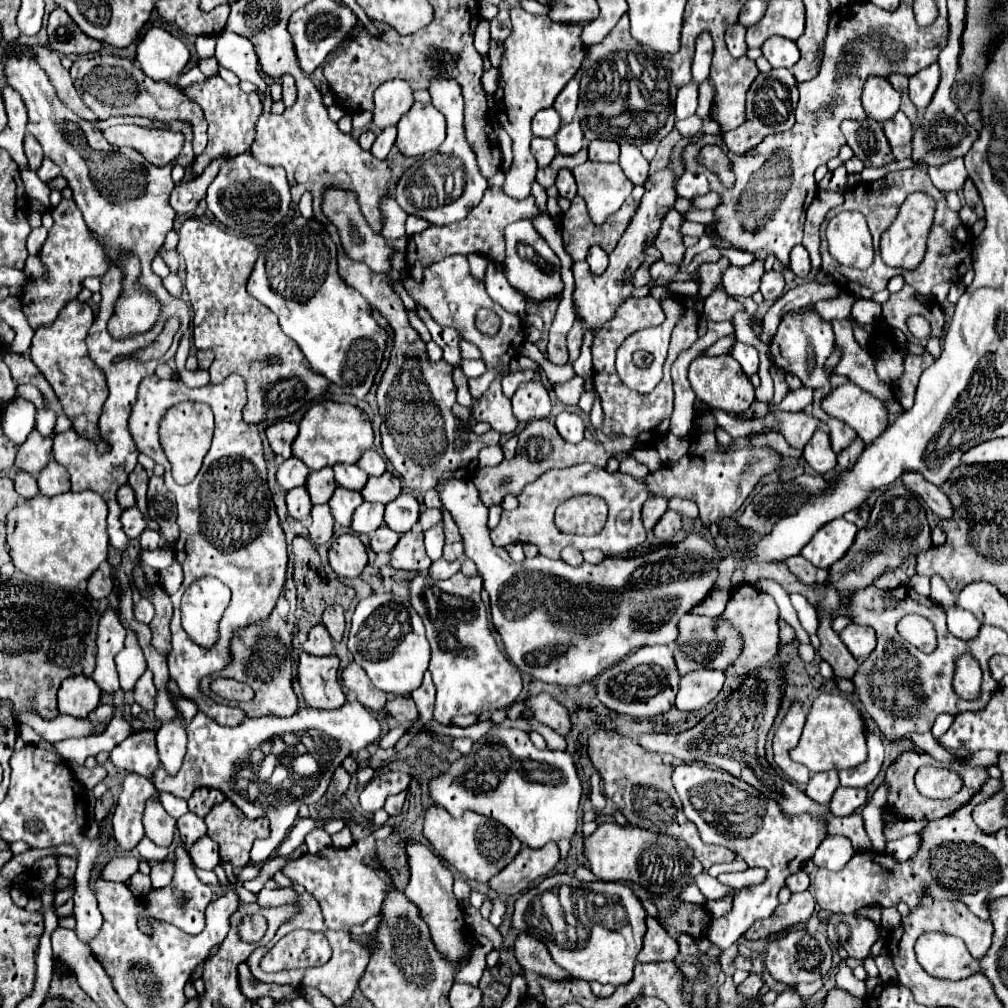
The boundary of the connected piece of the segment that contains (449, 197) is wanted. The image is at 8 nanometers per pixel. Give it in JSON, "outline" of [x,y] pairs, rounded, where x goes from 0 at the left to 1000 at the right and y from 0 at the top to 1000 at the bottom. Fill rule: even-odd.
{"outline":[[[430,80],[430,84],[426,86],[426,92],[428,92],[430,104],[443,118],[443,138],[439,140],[434,154],[430,154],[428,158],[420,156],[410,166],[404,168],[404,172],[394,182],[392,195],[394,195],[396,205],[400,209],[404,209],[406,213],[422,215],[426,221],[432,221],[432,223],[445,223],[445,221],[457,219],[459,215],[463,215],[465,207],[475,203],[475,199],[479,197],[479,191],[483,188],[483,178],[477,174],[471,150],[465,144],[465,140],[461,138],[457,86],[451,80]],[[453,174],[461,176],[459,186],[451,182]]]}

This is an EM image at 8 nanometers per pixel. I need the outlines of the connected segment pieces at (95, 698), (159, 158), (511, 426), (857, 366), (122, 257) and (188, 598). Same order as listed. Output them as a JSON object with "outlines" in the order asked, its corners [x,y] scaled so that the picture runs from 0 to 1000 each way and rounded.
{"outlines":[[[[72,670],[59,684],[59,707],[84,713],[98,699],[100,684],[90,672]]],[[[118,124],[114,126],[114,140],[110,144],[126,144],[138,150],[150,164],[168,164],[182,148],[184,136],[178,130],[170,128],[144,128],[136,124]]],[[[491,376],[487,384],[477,392],[469,404],[469,412],[473,418],[485,418],[491,428],[501,432],[509,430],[515,422],[507,408],[507,396],[497,388],[497,376]]],[[[824,318],[830,342],[836,344],[834,362],[828,364],[828,370],[840,374],[844,380],[854,384],[856,388],[864,390],[866,394],[874,398],[886,398],[886,384],[878,378],[874,378],[868,370],[866,354],[858,344],[854,344],[846,334],[846,322],[844,318]]],[[[118,251],[116,261],[120,263],[122,269],[122,289],[115,301],[114,310],[108,317],[107,327],[114,336],[124,336],[128,332],[138,332],[138,330],[146,330],[148,326],[154,324],[158,313],[160,313],[160,299],[156,295],[152,295],[152,291],[144,285],[138,283],[138,273],[140,273],[140,261],[136,255],[132,255],[130,251]]],[[[201,572],[185,584],[180,595],[180,618],[193,638],[201,642],[213,638],[215,616],[227,600],[227,592],[227,584],[211,572]]]]}

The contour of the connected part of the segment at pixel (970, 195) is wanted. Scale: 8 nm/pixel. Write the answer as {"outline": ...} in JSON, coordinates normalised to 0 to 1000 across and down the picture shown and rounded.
{"outline":[[[961,178],[959,182],[957,182],[957,186],[955,186],[955,193],[957,193],[957,201],[971,213],[971,217],[975,217],[977,215],[977,207],[975,207],[975,199],[973,199],[973,195],[971,195],[971,189],[967,188],[967,184],[965,184],[965,180]]]}

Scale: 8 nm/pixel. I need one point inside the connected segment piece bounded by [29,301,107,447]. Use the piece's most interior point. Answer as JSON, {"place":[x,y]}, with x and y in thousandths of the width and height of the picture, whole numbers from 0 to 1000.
{"place":[59,347]}

